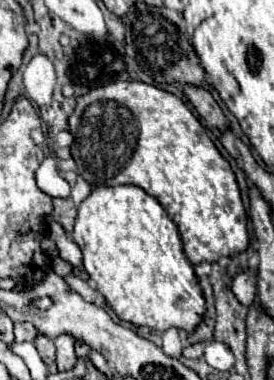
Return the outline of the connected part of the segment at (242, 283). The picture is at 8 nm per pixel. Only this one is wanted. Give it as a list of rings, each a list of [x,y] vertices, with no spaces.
[[[241,272],[241,274],[237,274],[235,280],[233,280],[231,290],[233,290],[235,298],[237,298],[243,306],[251,306],[253,298],[255,298],[255,292],[257,292],[257,288],[255,288],[255,280],[249,276],[249,272]]]

